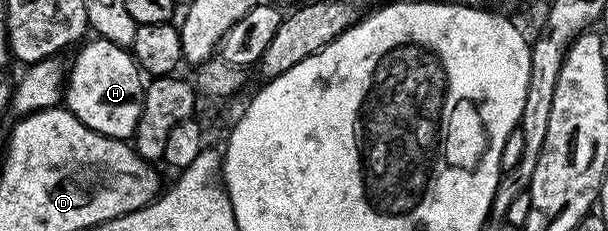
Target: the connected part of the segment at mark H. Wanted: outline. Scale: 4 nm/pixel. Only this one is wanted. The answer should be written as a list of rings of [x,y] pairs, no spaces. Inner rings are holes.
[[[99,36],[91,40],[93,42],[85,41],[75,51],[76,59],[73,60],[72,66],[70,62],[70,69],[66,74],[63,101],[73,116],[82,120],[82,124],[86,124],[94,132],[121,140],[131,139],[142,116],[146,85],[142,71],[125,47]]]

